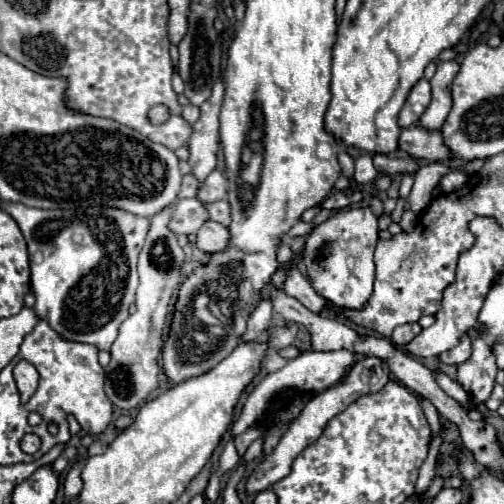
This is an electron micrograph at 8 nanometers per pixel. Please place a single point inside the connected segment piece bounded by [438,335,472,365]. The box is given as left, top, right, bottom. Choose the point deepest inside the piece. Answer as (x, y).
(461, 352)

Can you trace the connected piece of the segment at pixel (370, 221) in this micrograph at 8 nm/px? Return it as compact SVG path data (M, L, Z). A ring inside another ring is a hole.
M352 209L348 213L338 213L330 217L328 221L320 223L308 237L306 249L304 249L304 261L302 261L302 273L310 279L312 287L326 297L330 303L342 307L342 309L364 309L364 305L370 299L372 285L374 285L374 247L378 243L378 217L372 213L372 209Z

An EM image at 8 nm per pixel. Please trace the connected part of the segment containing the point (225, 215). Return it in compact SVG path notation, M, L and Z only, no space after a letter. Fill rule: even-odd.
M226 199L214 201L214 203L210 203L210 205L204 203L204 207L206 207L210 219L214 219L214 221L218 221L218 223L222 223L222 225L228 227L228 223L230 223L230 205L228 205Z

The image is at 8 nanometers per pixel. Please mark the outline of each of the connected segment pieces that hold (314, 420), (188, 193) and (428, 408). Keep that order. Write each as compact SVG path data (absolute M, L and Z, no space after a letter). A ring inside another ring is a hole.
M360 357L346 373L346 377L342 377L342 381L338 381L338 385L332 385L330 389L318 393L318 395L312 395L308 399L308 403L304 405L302 413L296 417L296 421L290 423L288 431L282 435L282 439L278 441L278 445L274 447L272 453L264 455L262 461L258 463L258 467L254 469L254 473L248 477L246 481L246 493L248 495L256 495L258 491L264 491L268 489L270 485L278 483L282 477L286 477L290 473L290 467L292 467L292 461L308 447L312 445L324 431L326 423L336 417L340 411L344 411L348 405L352 405L354 401L358 401L362 395L368 395L368 393L376 393L380 391L386 381L390 381L390 365L386 365L386 361L382 361L380 357Z
M194 173L184 175L182 189L180 189L178 197L196 197L196 193L198 193L198 179L194 177Z
M422 398L420 403L424 415L430 425L432 437L435 437L441 431L439 413L437 409L434 407L434 405L428 399Z

